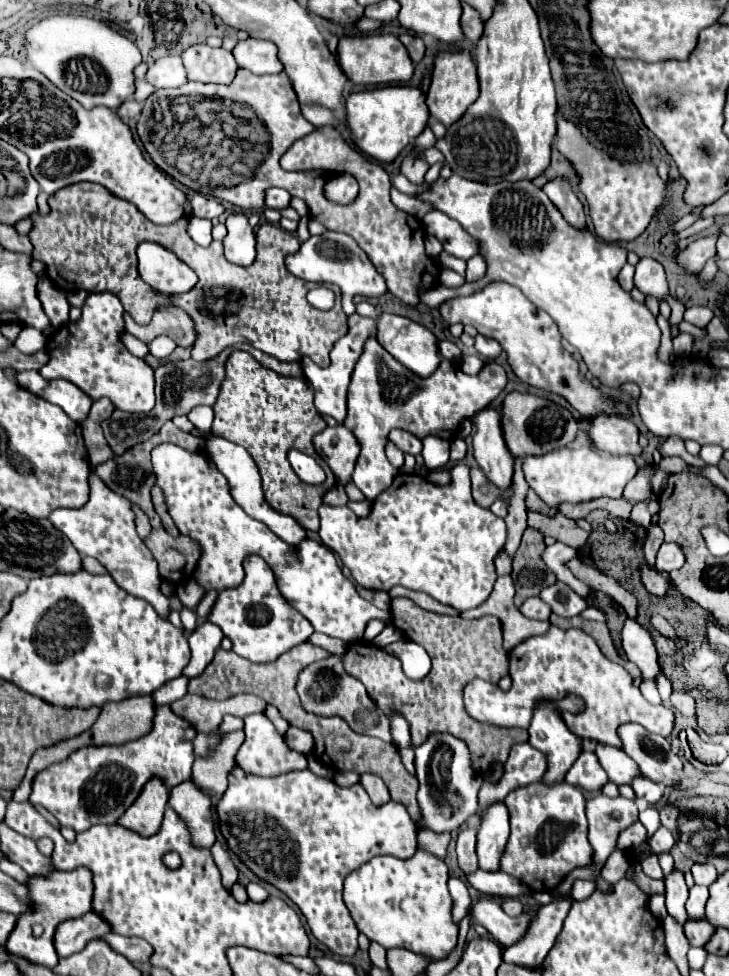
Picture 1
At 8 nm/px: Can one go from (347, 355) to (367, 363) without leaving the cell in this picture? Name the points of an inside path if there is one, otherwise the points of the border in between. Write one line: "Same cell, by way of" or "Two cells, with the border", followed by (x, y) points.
Two cells, with the border (343, 423), (347, 414), (347, 391), (351, 382), (352, 372), (354, 372), (356, 362), (363, 352), (364, 342), (368, 339), (368, 336), (375, 335)

